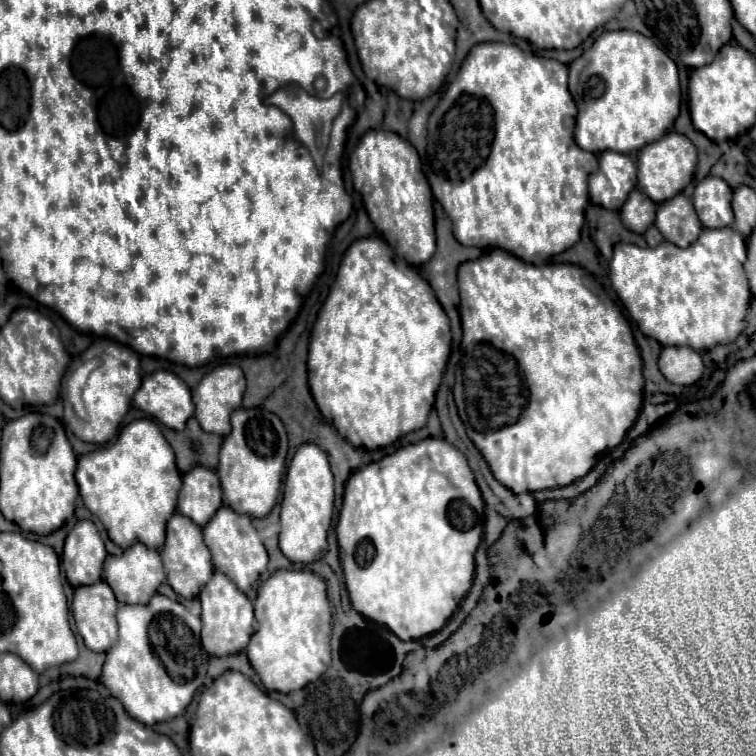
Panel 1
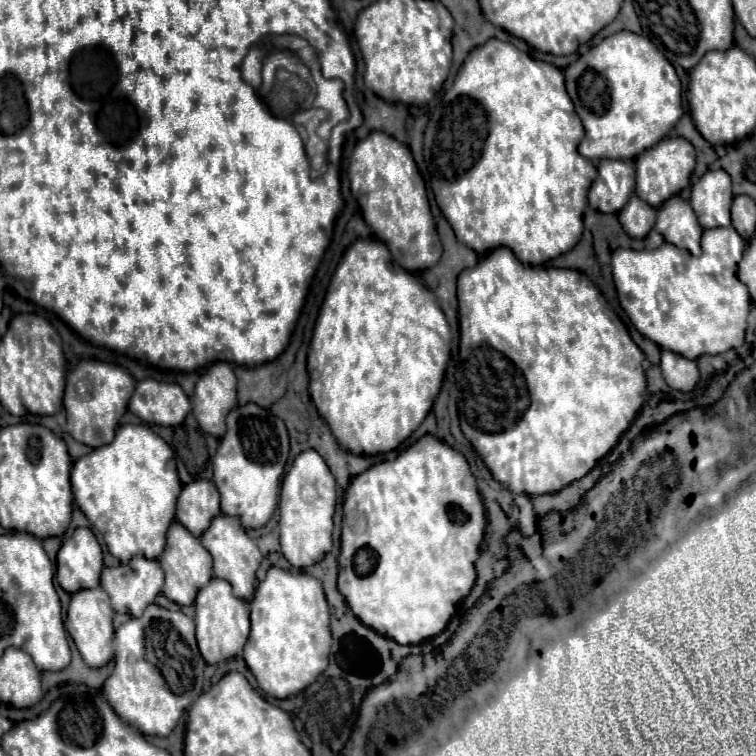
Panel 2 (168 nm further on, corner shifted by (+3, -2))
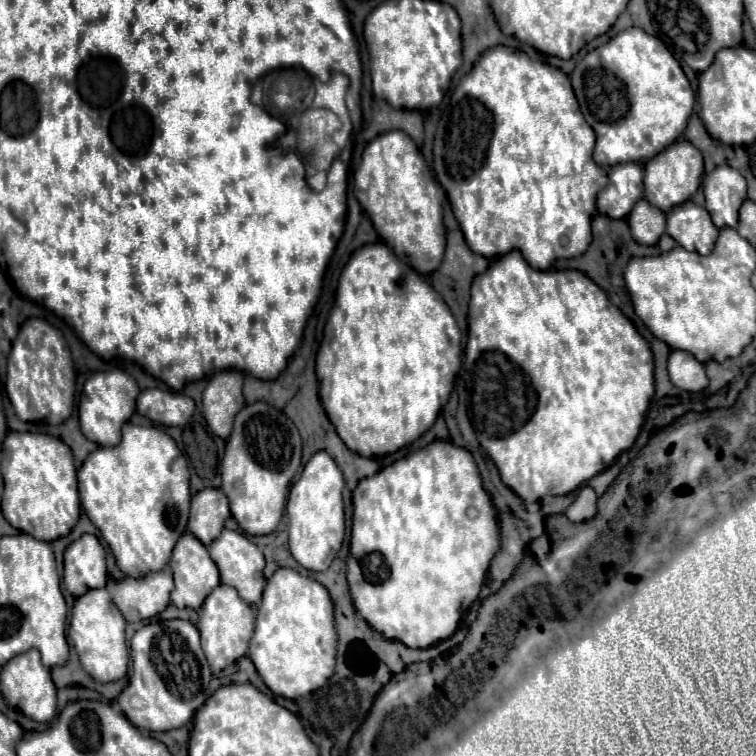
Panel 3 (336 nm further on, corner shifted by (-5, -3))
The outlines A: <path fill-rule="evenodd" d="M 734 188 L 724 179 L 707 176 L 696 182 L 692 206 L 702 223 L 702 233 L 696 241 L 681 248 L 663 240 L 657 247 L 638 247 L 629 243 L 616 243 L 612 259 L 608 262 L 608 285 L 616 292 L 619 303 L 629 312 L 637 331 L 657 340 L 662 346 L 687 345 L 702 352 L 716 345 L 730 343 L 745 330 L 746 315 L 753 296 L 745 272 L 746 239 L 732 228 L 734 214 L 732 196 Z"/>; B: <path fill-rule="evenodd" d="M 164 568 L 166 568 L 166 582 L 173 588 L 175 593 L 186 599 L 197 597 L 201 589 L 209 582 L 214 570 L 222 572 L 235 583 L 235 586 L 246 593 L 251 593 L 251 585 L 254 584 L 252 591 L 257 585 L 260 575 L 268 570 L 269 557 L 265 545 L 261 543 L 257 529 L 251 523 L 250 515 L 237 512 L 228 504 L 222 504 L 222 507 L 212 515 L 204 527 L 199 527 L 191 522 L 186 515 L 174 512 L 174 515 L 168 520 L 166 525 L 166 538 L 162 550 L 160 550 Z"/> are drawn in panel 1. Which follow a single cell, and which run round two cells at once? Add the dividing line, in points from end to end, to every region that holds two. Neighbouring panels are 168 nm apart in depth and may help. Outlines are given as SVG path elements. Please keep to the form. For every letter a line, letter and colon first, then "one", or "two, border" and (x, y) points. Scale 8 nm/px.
A: two, border (731, 227), (716, 228), (702, 228)
B: two, border (202, 527), (202, 539), (210, 553), (214, 569)

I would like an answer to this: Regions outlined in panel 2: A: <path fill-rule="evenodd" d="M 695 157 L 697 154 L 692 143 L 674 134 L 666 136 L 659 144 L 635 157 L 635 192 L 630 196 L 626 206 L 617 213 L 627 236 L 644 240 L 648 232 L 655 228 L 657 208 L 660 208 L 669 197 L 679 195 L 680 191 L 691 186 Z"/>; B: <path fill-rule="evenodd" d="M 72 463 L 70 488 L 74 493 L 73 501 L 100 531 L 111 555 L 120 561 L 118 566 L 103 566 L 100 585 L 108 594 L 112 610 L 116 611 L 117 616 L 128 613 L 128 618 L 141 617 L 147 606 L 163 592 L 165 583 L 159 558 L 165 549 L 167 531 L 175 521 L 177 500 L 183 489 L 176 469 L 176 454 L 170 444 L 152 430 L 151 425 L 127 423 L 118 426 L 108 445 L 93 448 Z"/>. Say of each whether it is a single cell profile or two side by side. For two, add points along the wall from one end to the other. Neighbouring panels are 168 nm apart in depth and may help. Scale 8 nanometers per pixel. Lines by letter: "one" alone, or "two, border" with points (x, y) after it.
A: two, border (634, 194), (645, 200), (656, 208)
B: two, border (158, 560), (138, 555), (120, 564)

